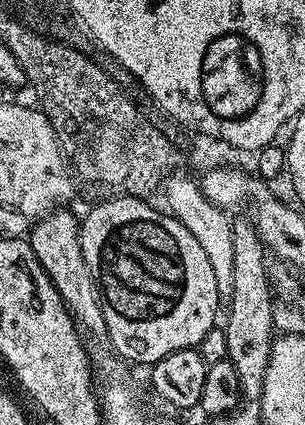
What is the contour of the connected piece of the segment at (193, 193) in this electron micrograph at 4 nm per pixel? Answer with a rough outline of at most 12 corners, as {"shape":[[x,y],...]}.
{"shape":[[166,179],[169,215],[203,246],[219,294],[233,293],[233,220],[195,180]]}

